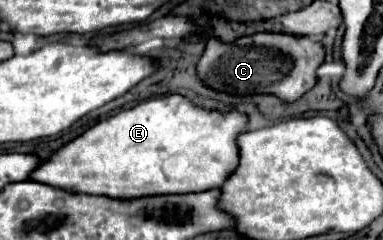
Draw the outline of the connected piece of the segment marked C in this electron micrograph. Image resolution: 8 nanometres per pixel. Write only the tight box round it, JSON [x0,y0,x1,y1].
[196,34,324,102]

